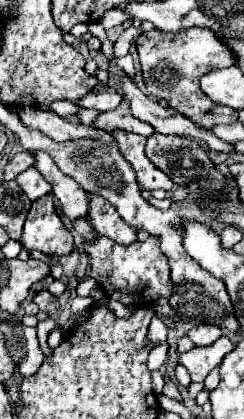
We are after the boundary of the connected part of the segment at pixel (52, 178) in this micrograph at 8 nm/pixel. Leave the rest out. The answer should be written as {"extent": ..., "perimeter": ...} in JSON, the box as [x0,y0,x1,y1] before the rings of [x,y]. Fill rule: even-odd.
{"extent":[34,151,88,219],"perimeter":[[[40,151],[40,153],[34,153],[34,159],[36,159],[36,169],[46,177],[46,181],[52,185],[52,193],[56,195],[56,199],[60,201],[64,213],[70,217],[70,219],[76,219],[80,215],[86,215],[88,213],[88,199],[86,199],[86,191],[76,183],[72,181],[72,177],[66,177],[56,165],[54,161],[50,159],[48,153]]]}

